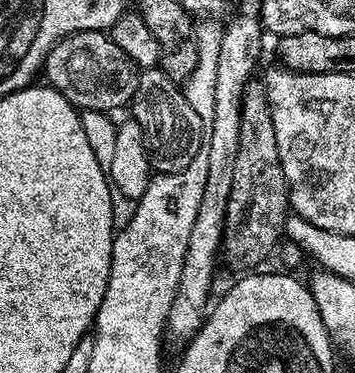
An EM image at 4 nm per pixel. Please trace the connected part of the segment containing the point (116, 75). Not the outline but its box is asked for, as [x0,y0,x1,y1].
[42,31,139,112]

